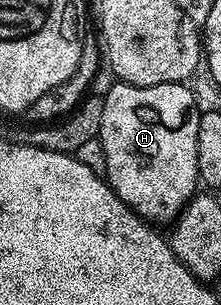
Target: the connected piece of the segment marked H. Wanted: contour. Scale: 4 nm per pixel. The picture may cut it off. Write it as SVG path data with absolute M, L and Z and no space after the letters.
M114 82L107 92L104 92L102 105L104 106L104 122L102 123L101 141L104 146L104 154L108 158L108 167L106 167L105 179L108 181L110 188L119 198L130 207L137 216L141 216L147 222L153 222L155 225L162 226L162 223L173 222L181 215L183 208L189 203L190 199L197 193L199 185L198 164L199 164L199 118L201 116L201 107L198 108L196 98L193 92L185 83L168 83L157 84L156 86L136 86L135 84L124 84Z

